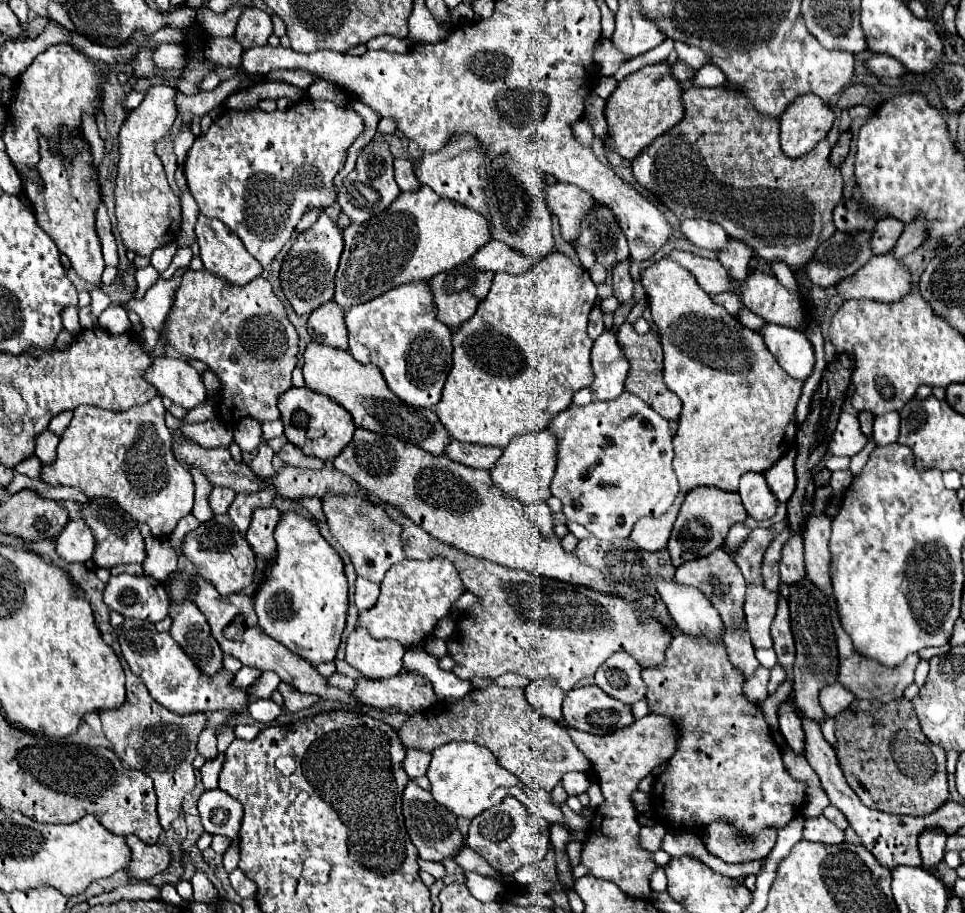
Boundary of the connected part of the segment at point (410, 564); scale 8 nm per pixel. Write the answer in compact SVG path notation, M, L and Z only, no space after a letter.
M439 557L431 561L405 559L385 575L379 601L373 609L359 615L359 627L369 629L377 639L395 639L405 647L417 645L433 635L435 623L451 613L453 603L461 593L465 593L465 587L461 585L461 577L451 561Z

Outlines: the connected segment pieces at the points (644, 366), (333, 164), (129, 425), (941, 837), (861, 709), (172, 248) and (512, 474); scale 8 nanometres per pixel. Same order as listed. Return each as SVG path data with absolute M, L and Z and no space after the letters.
M621 325L619 333L617 333L619 345L625 351L625 355L629 357L631 369L629 369L629 377L625 381L625 389L635 393L637 397L641 397L647 405L651 405L661 417L665 419L677 419L681 413L681 401L675 393L671 393L667 389L667 385L663 383L663 347L661 347L661 339L655 331L649 331L647 335L639 335L633 325Z
M301 99L297 101L295 105L291 105L287 111L273 111L273 113L267 113L267 111L261 111L259 107L253 107L253 109L243 109L243 111L237 111L237 109L231 109L231 111L225 111L219 119L213 121L211 129L205 133L205 135L199 135L193 143L193 147L189 149L187 153L187 159L185 159L185 177L187 177L187 185L189 185L189 191L193 193L201 213L205 217L215 217L219 221L223 221L233 233L237 233L241 237L241 241L245 243L247 251L261 263L261 265L269 265L277 253L281 251L281 247L291 239L297 223L301 221L301 217L309 211L309 209L327 209L335 203L337 199L337 191L335 191L335 185L333 185L333 179L335 175L343 169L345 165L345 157L347 157L347 149L353 145L353 141L363 133L365 125L363 125L363 119L359 113L355 113L353 109L349 107L339 107L335 105L333 101L315 101L315 99Z
M157 393L149 403L141 407L133 407L129 411L105 411L97 407L77 407L75 417L69 425L69 429L63 433L57 457L53 463L41 465L39 481L47 485L67 485L77 487L87 497L107 497L115 501L125 513L129 513L135 521L147 523L153 537L161 539L171 535L177 521L191 513L193 509L193 477L187 469L183 469L181 463L171 453L173 435L165 425L165 407L163 407L163 395Z
M925 829L925 833L919 835L919 851L923 857L923 865L927 869L937 867L937 863L943 859L945 841L947 841L947 833L941 829Z
M907 697L889 703L881 703L877 699L853 701L845 711L835 715L835 737L837 737L837 757L845 773L845 779L869 809L877 809L891 815L923 817L939 809L949 799L945 751L923 735L913 703Z
M169 243L169 245L163 245L163 247L155 249L153 255L151 255L151 265L153 265L159 273L163 273L163 271L169 267L175 251L177 251L177 243Z
M551 429L527 433L513 437L513 441L505 447L501 459L497 461L495 469L491 471L493 483L509 497L517 497L523 505L533 505L537 501L547 501L551 497L549 485L555 477L557 469L557 439L553 437Z

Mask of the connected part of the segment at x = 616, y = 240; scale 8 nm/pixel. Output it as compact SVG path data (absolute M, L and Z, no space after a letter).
M597 205L597 213L585 219L585 229L581 231L577 243L589 245L597 255L597 263L607 269L611 269L617 261L629 257L625 235L621 233L617 221L613 221L613 215L603 205Z

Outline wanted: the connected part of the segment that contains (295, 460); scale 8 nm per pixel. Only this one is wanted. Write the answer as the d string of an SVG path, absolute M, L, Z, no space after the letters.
M285 443L283 449L279 451L279 457L293 467L301 467L301 469L323 469L325 461L317 459L317 457L307 457L301 449L297 449L293 443Z

